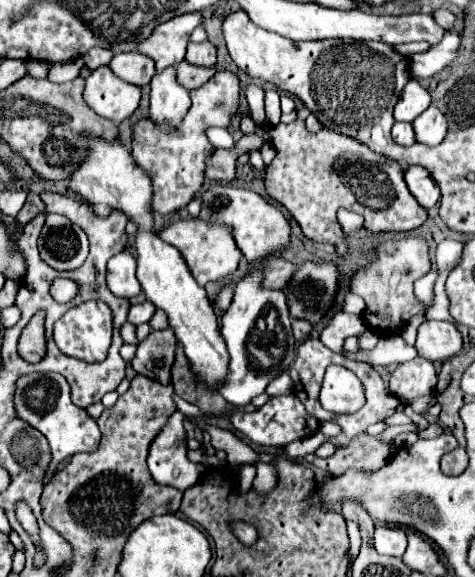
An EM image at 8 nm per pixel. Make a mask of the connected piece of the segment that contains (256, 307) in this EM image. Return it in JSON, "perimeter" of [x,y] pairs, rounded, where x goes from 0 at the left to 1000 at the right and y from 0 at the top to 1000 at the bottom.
{"perimeter":[[[531,471],[497,492],[493,520],[467,548],[463,579],[472,582],[484,627],[480,652],[459,666],[459,679],[488,702],[526,700],[623,620],[623,586],[615,579],[615,551],[598,506],[552,499],[547,471]]]}

